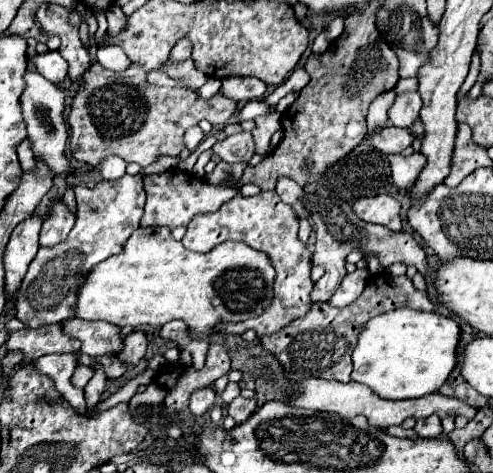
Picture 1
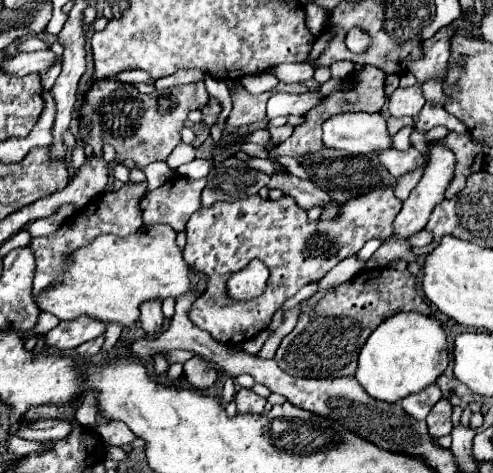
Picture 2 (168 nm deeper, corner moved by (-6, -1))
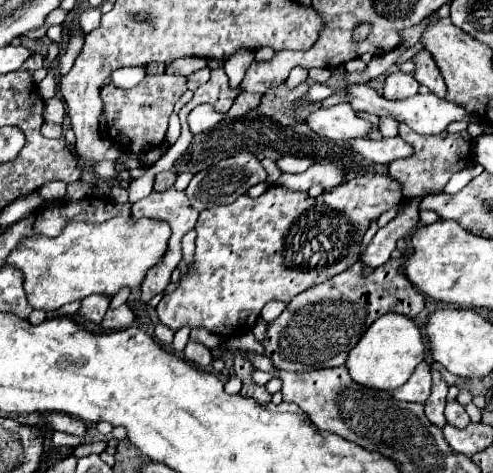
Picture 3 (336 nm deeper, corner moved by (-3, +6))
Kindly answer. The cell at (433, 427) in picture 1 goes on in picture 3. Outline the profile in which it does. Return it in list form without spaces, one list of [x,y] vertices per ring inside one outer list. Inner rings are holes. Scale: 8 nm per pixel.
[[[431,365],[431,375],[433,375],[433,385],[431,385],[431,395],[429,399],[425,401],[425,415],[427,419],[437,425],[437,427],[443,427],[447,421],[445,421],[445,415],[443,415],[443,409],[445,409],[445,401],[447,401],[447,383],[443,381],[439,369]]]

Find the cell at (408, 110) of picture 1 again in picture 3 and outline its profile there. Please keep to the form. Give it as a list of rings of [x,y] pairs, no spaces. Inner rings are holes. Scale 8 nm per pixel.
[[[395,69],[385,79],[383,97],[391,99],[391,101],[395,101],[395,99],[407,99],[407,97],[417,95],[417,89],[419,89],[419,83],[415,81],[413,75],[403,73],[401,69]]]

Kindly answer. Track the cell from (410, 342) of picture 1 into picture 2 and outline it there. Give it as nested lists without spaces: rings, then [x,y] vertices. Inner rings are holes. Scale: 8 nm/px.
[[[398,312],[384,320],[360,350],[356,380],[376,400],[400,402],[410,394],[428,388],[448,366],[446,332],[434,316],[418,312]]]

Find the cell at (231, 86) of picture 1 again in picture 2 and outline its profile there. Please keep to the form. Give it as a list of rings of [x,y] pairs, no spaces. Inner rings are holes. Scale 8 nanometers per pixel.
[[[306,92],[306,94],[272,94],[268,100],[268,118],[276,118],[276,116],[290,116],[290,114],[306,114],[308,108],[316,106],[318,102],[322,102],[322,96],[318,96],[316,92]]]

